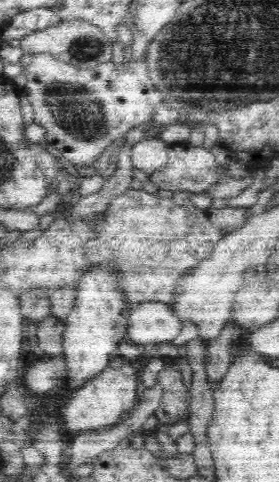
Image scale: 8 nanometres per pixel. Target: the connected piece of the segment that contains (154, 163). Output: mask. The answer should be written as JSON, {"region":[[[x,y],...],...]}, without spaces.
{"region":[[[151,138],[136,144],[131,152],[133,166],[147,175],[161,170],[167,164],[168,145],[161,138]]]}

